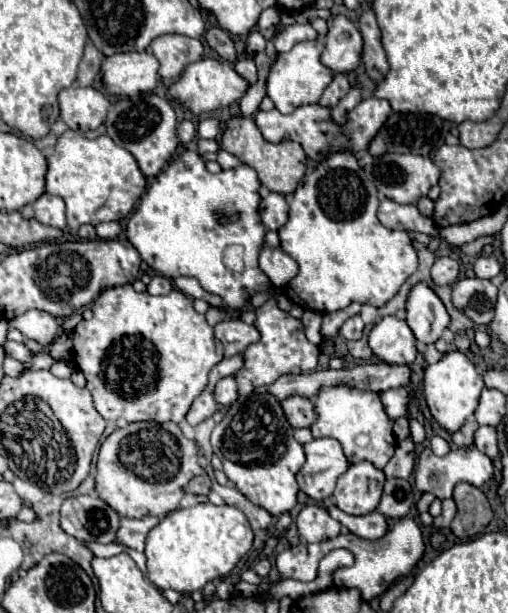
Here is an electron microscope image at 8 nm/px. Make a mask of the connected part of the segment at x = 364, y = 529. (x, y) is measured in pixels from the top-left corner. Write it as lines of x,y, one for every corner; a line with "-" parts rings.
327,506
327,512
339,520
345,528
349,528
349,532
353,532
359,538
367,538
367,540
377,540
385,534
387,530
387,520
383,514
379,512
369,512
365,516
351,516
343,510
339,510
337,506

